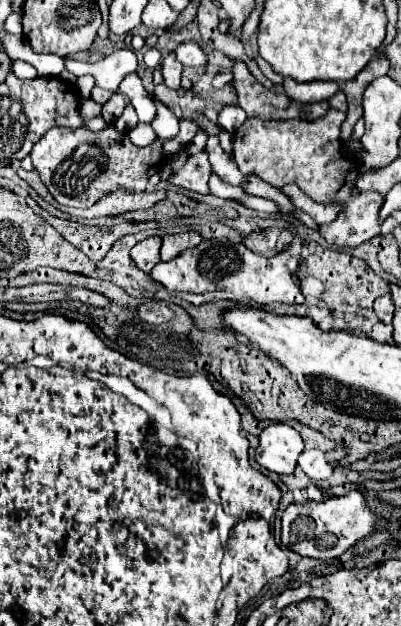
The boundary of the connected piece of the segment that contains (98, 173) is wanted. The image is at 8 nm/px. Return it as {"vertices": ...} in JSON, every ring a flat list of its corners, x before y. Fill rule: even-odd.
{"vertices":[[113,125,97,133,83,127,53,127,43,135,43,139,39,139,39,143,35,143,31,159,57,203,69,207,91,207,105,193,117,187,145,191,149,177,159,165,163,165,163,143,163,139,157,139,149,147,137,147,131,143,129,135,117,131]]}

